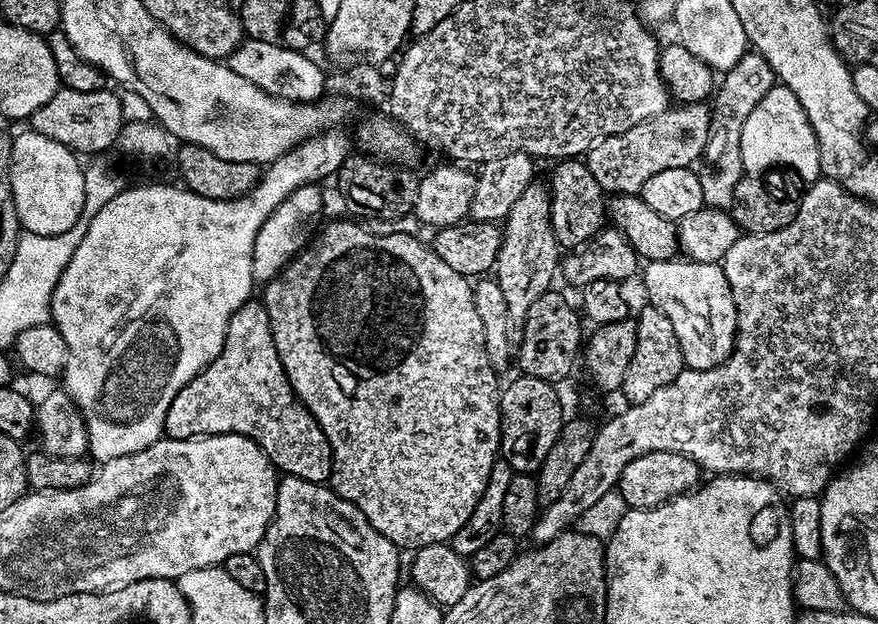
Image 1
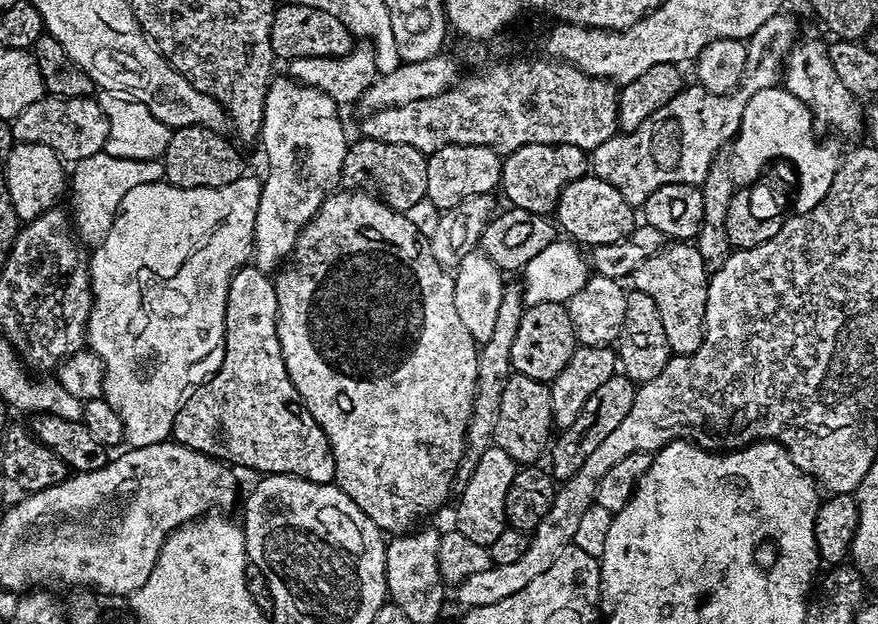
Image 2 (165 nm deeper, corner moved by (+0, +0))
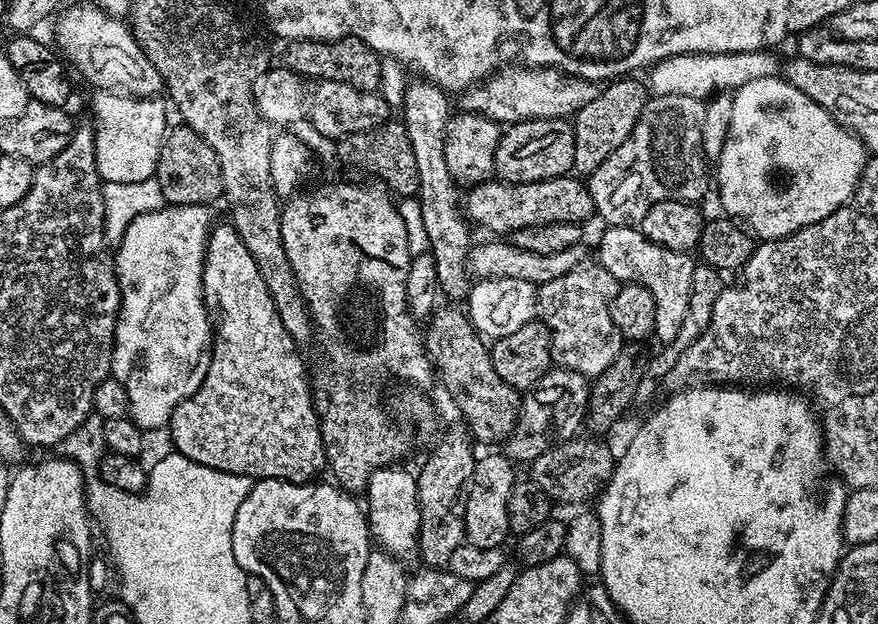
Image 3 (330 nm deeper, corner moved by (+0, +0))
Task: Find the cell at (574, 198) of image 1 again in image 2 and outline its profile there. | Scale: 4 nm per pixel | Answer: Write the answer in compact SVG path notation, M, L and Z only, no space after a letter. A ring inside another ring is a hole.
M527 144L507 153L500 165L500 188L511 207L547 217L562 190L571 180L582 178L590 168L585 149L565 144Z

